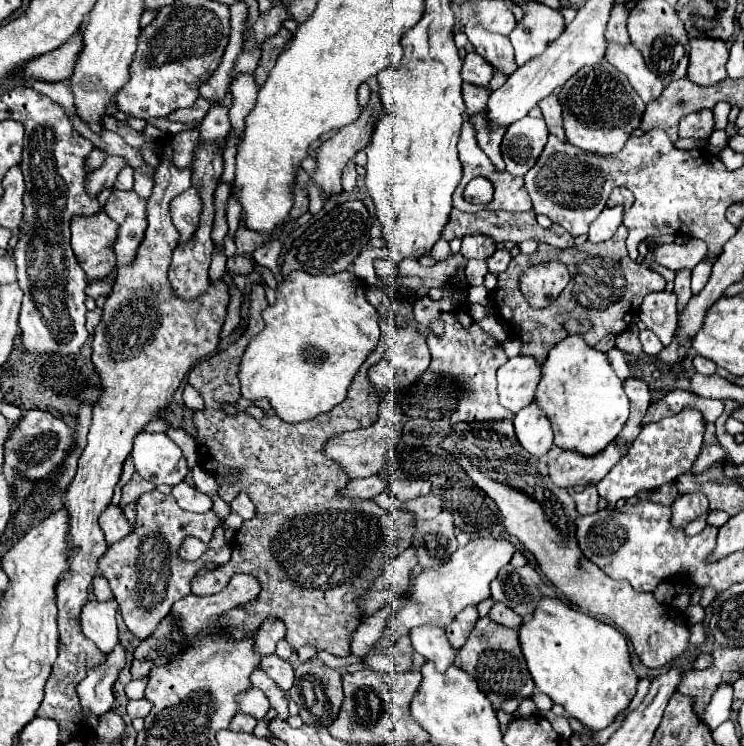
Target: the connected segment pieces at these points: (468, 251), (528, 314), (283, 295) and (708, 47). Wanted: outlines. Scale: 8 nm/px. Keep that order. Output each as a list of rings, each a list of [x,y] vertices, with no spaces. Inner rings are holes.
[[[476,233],[462,237],[462,249],[460,253],[466,259],[488,259],[496,251],[496,243],[492,243],[492,237]]]
[[[620,225],[616,235],[602,243],[586,241],[584,245],[574,245],[568,249],[558,249],[548,243],[540,243],[534,255],[520,253],[510,261],[510,267],[498,275],[498,285],[494,289],[494,303],[502,319],[514,323],[520,329],[520,339],[524,341],[524,347],[522,347],[524,355],[532,355],[540,359],[540,363],[544,363],[544,359],[548,357],[548,351],[564,339],[562,325],[568,319],[592,321],[594,329],[584,333],[584,339],[590,345],[596,345],[608,333],[622,333],[632,321],[632,317],[640,311],[640,305],[648,293],[664,291],[666,279],[654,269],[650,269],[650,265],[654,263],[654,253],[648,251],[648,255],[640,265],[632,265],[626,253],[626,237],[628,237],[628,229]],[[548,261],[564,263],[570,271],[570,283],[548,307],[532,309],[524,293],[520,291],[520,275],[532,265],[548,263]]]
[[[294,271],[288,275],[276,289],[276,305],[262,311],[262,317],[266,321],[264,331],[248,343],[248,349],[242,357],[238,375],[242,397],[248,401],[266,397],[276,409],[278,417],[290,423],[312,419],[318,413],[330,411],[334,405],[342,403],[356,371],[370,355],[370,351],[376,349],[376,343],[380,339],[378,313],[366,301],[364,289],[364,283],[350,271],[336,275],[308,275]]]
[[[690,39],[690,65],[686,77],[696,85],[714,85],[728,77],[728,47],[722,39]]]

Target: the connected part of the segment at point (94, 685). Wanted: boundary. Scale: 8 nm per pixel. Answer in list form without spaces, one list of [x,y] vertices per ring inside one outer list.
[[[118,643],[104,661],[90,667],[86,677],[78,683],[76,691],[80,697],[82,711],[88,717],[100,717],[114,707],[114,683],[126,665],[126,647]]]

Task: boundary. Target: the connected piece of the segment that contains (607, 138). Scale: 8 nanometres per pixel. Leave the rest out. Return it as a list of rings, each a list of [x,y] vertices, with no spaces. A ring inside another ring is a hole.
[[[596,63],[582,67],[568,83],[560,89],[558,101],[564,107],[564,131],[566,139],[596,155],[614,155],[628,141],[630,133],[638,129],[642,113],[646,109],[640,95],[632,89],[624,73],[616,71],[610,63]]]

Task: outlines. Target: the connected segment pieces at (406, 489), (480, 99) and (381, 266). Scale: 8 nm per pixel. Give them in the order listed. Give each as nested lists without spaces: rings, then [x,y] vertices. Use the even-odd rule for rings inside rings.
[[[390,481],[388,483],[388,491],[394,499],[398,499],[400,503],[406,503],[410,499],[416,499],[420,495],[428,495],[432,489],[430,481]]]
[[[464,83],[466,115],[478,115],[478,113],[484,113],[490,93],[492,93],[492,91],[490,91],[488,87],[476,87],[476,85],[468,85],[468,83]]]
[[[374,261],[374,269],[376,269],[376,277],[380,279],[386,279],[386,277],[392,277],[396,273],[396,265],[392,261]]]

